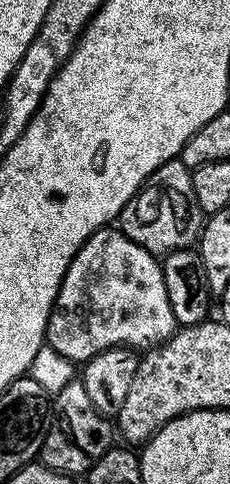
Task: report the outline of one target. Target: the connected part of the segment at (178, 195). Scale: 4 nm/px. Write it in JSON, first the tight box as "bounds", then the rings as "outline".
{"bounds":[118,157,205,257],"outline":[[[177,157],[163,163],[140,186],[136,196],[120,210],[118,227],[126,237],[130,237],[130,241],[142,245],[142,249],[157,257],[163,257],[183,247],[192,247],[200,238],[205,218],[198,197],[194,197],[191,170]]]}

